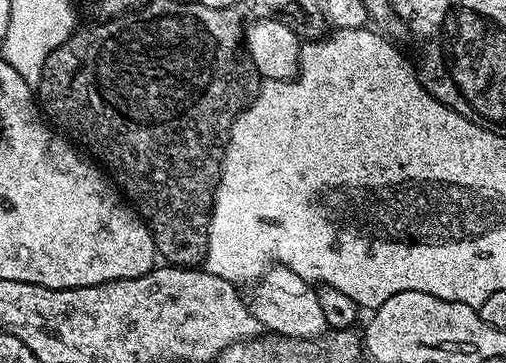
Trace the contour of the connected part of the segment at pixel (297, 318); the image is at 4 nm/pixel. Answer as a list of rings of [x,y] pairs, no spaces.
[[[274,265],[266,269],[253,288],[253,295],[247,298],[249,311],[268,333],[281,334],[285,338],[318,338],[320,334],[326,333],[318,291],[310,283],[295,276],[292,268]]]

